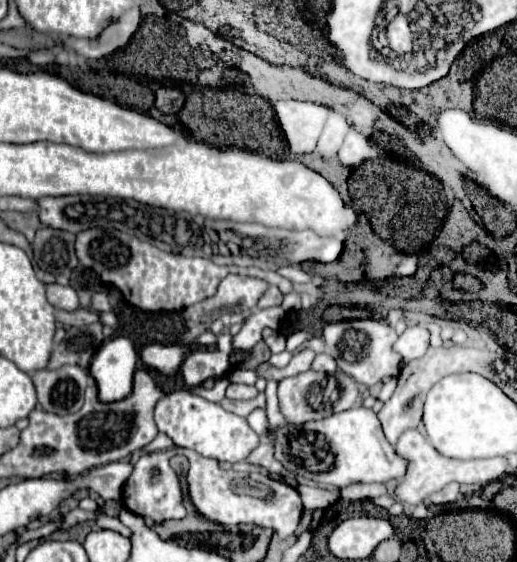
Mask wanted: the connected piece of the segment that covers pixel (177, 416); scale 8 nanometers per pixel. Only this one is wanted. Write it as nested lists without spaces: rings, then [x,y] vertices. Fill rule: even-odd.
[[[188,389],[172,391],[162,401],[158,401],[154,419],[158,431],[166,433],[178,447],[194,449],[196,453],[212,457],[216,461],[226,461],[226,463],[244,461],[250,455],[250,451],[260,443],[260,437],[252,431],[252,427],[244,417],[234,415],[224,407],[220,407],[218,403],[206,401],[204,397],[192,395],[192,391]]]

